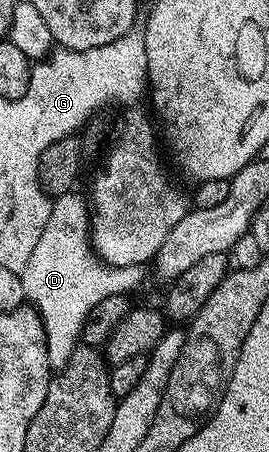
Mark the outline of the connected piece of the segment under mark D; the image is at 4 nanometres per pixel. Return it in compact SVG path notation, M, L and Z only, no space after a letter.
M71 191L53 198L43 234L40 235L31 258L28 259L25 267L19 273L26 301L37 310L41 315L41 321L44 323L45 342L48 348L48 361L51 370L61 371L67 365L68 359L71 358L74 350L78 347L82 325L86 322L92 308L111 295L130 295L130 292L141 283L142 272L144 272L144 269L141 265L125 265L116 268L103 264L95 256L94 250L90 246L89 202L83 194L81 196L78 191Z

